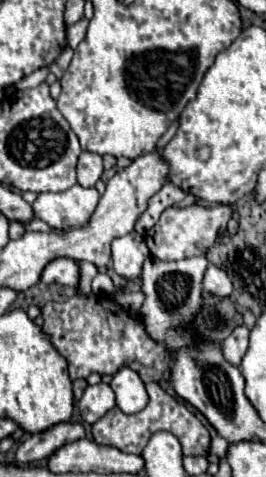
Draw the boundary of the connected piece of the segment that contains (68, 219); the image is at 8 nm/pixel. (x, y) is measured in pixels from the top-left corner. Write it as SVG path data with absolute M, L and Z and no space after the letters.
M76 183L60 193L40 193L32 207L36 217L46 221L50 227L80 229L88 225L92 213L96 211L98 199L100 195L94 187L84 189Z

